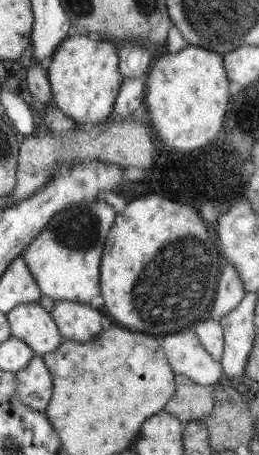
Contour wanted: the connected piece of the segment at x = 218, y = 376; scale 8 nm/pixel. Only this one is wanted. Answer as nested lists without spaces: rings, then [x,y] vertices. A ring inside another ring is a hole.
[[[194,330],[161,336],[161,344],[174,374],[211,387],[225,378],[220,362],[207,353]]]

